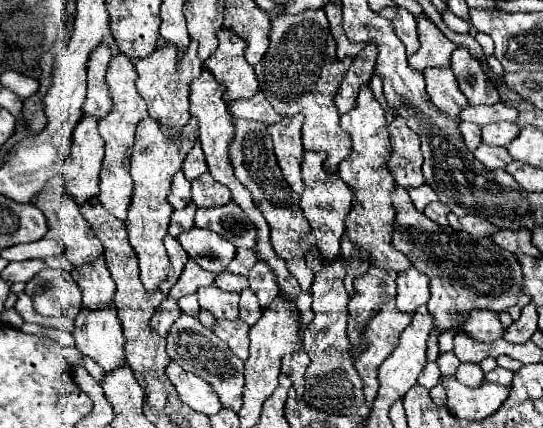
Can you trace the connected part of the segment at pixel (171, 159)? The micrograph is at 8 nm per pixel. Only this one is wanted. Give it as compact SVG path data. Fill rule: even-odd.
M152 118L142 120L142 124L138 124L136 128L134 148L130 156L130 174L134 180L134 194L128 208L126 228L128 228L128 240L140 260L140 280L144 284L160 284L166 278L166 272L170 270L168 254L162 242L168 230L170 214L172 214L172 206L166 198L170 192L172 174L176 174L182 168L182 162L186 154L190 152L190 148L194 146L196 138L198 138L198 122L194 118L186 124L186 128L182 128L182 132L178 132L174 140Z

